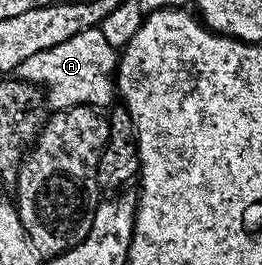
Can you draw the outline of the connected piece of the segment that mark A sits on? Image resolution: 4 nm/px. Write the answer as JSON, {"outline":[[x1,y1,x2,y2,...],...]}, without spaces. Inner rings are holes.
{"outline":[[93,26,88,32,76,32,72,40,56,44,56,48,44,48,36,56,28,56,16,71,23,82,30,82,44,91,45,101,51,111,67,110,73,106,91,108,109,107,116,98,116,71,119,51,104,40,101,28]]}

